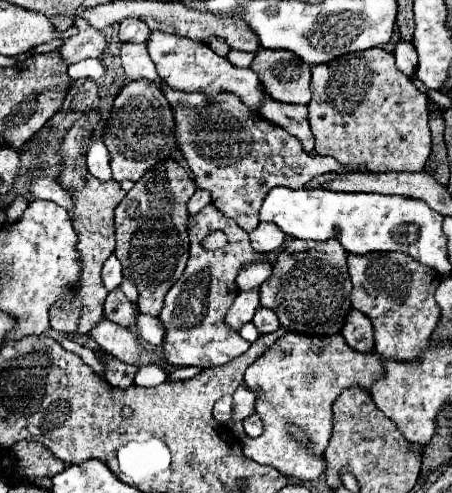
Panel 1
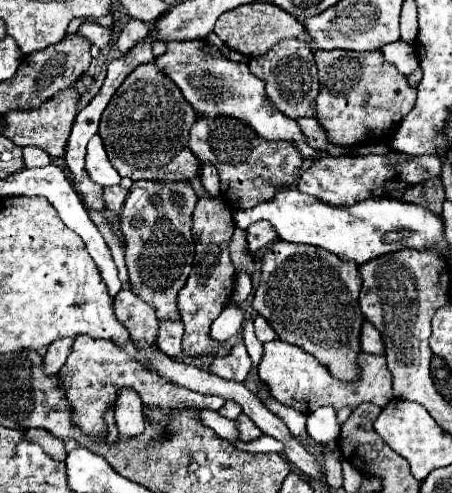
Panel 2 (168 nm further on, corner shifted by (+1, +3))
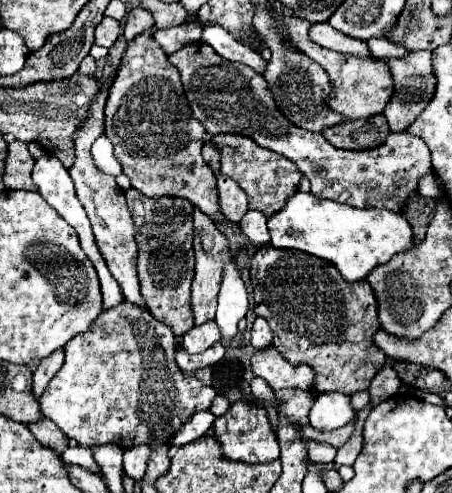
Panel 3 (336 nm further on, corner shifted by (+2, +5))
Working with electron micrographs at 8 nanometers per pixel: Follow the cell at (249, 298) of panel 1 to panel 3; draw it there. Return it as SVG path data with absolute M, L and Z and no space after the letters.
M214 320L210 322L204 322L200 326L194 326L192 330L188 330L188 334L184 334L180 340L178 340L178 346L190 354L198 354L198 352L204 352L206 348L210 348L214 342L218 342L222 336L220 336L220 330L216 326Z

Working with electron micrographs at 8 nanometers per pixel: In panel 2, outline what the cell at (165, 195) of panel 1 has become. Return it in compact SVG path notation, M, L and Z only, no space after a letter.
M137 180L127 190L127 200L121 210L121 232L125 234L125 264L129 270L131 290L155 308L159 320L177 320L177 292L183 288L195 256L195 242L191 236L191 214L197 202L197 194L187 180L183 182L159 182L159 180Z

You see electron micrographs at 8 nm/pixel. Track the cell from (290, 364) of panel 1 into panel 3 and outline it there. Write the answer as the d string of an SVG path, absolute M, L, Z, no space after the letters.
M274 348L258 350L252 356L252 370L256 376L264 378L270 388L302 388L312 390L314 374L312 368L306 364L292 366L282 354L278 354Z

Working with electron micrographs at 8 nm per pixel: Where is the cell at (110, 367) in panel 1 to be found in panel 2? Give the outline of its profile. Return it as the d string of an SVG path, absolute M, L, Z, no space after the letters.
M121 388L117 392L117 408L115 408L115 420L119 428L119 436L139 436L143 432L143 402L133 388Z

